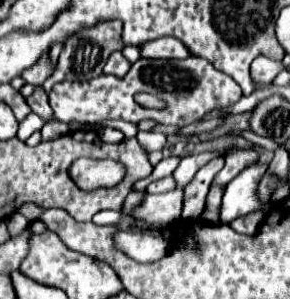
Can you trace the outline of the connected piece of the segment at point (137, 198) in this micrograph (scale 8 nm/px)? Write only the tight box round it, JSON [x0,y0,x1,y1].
[123,190,145,216]

